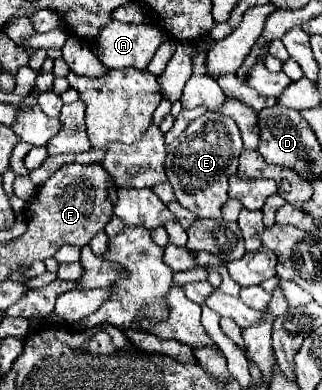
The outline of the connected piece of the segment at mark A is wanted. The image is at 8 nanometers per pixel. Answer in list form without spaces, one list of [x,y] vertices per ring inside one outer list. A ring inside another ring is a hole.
[[[113,20],[109,26],[101,30],[97,40],[93,42],[93,52],[107,68],[139,68],[147,72],[147,64],[151,62],[155,50],[165,42],[165,34],[155,24],[125,24]]]

